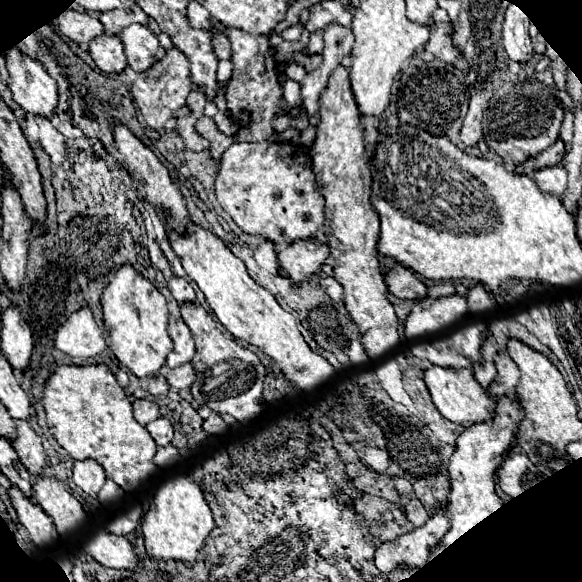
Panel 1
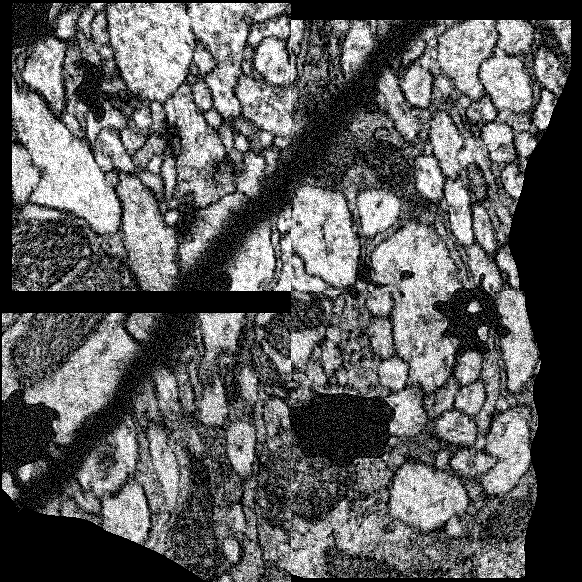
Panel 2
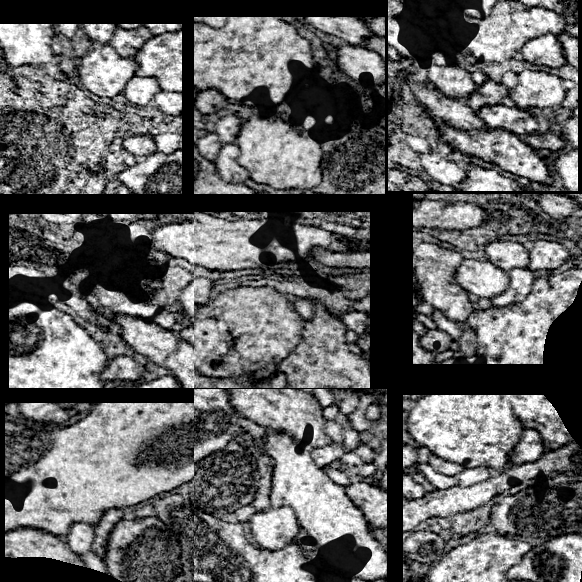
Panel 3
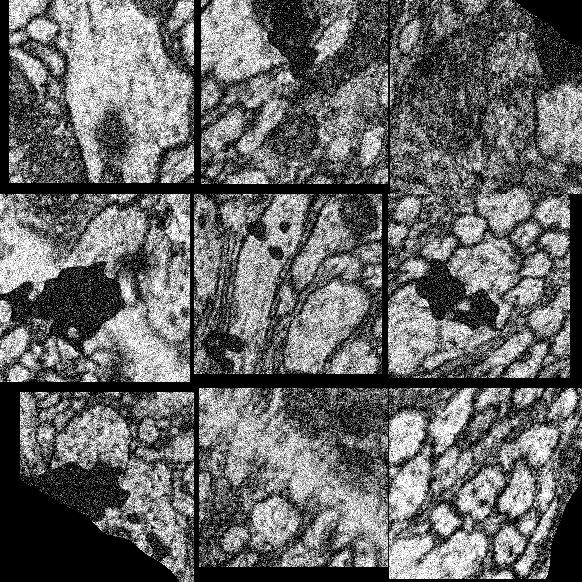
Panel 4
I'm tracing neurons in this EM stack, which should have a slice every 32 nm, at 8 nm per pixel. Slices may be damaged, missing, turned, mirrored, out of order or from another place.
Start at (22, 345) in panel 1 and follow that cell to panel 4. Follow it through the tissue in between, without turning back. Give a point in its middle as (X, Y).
(404, 434)

